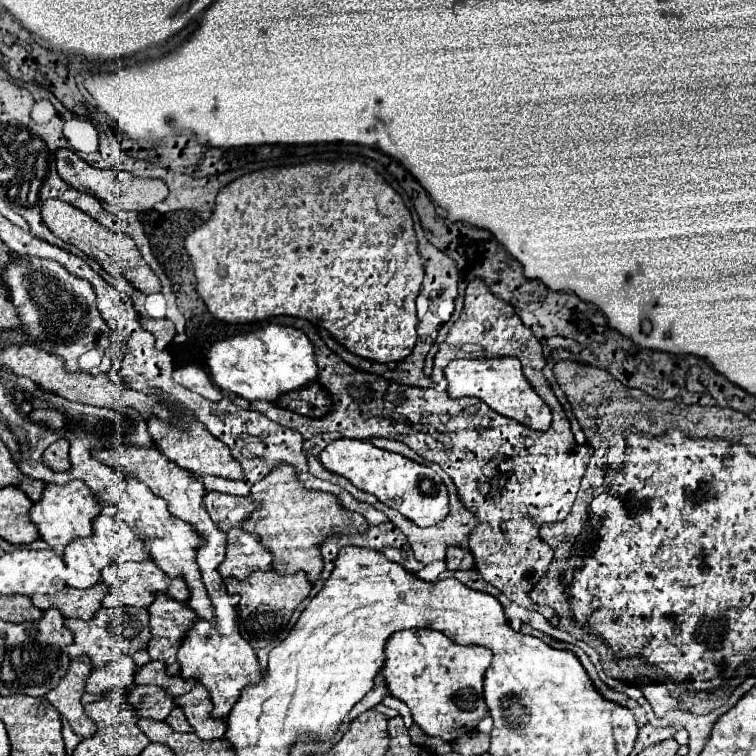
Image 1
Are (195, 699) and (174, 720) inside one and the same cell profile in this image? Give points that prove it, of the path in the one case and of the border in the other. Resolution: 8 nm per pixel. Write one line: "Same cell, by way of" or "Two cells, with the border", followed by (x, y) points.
Two cells, with the border (176, 706), (179, 706), (181, 709), (183, 709), (185, 715), (187, 716), (187, 719), (191, 722), (194, 732)

